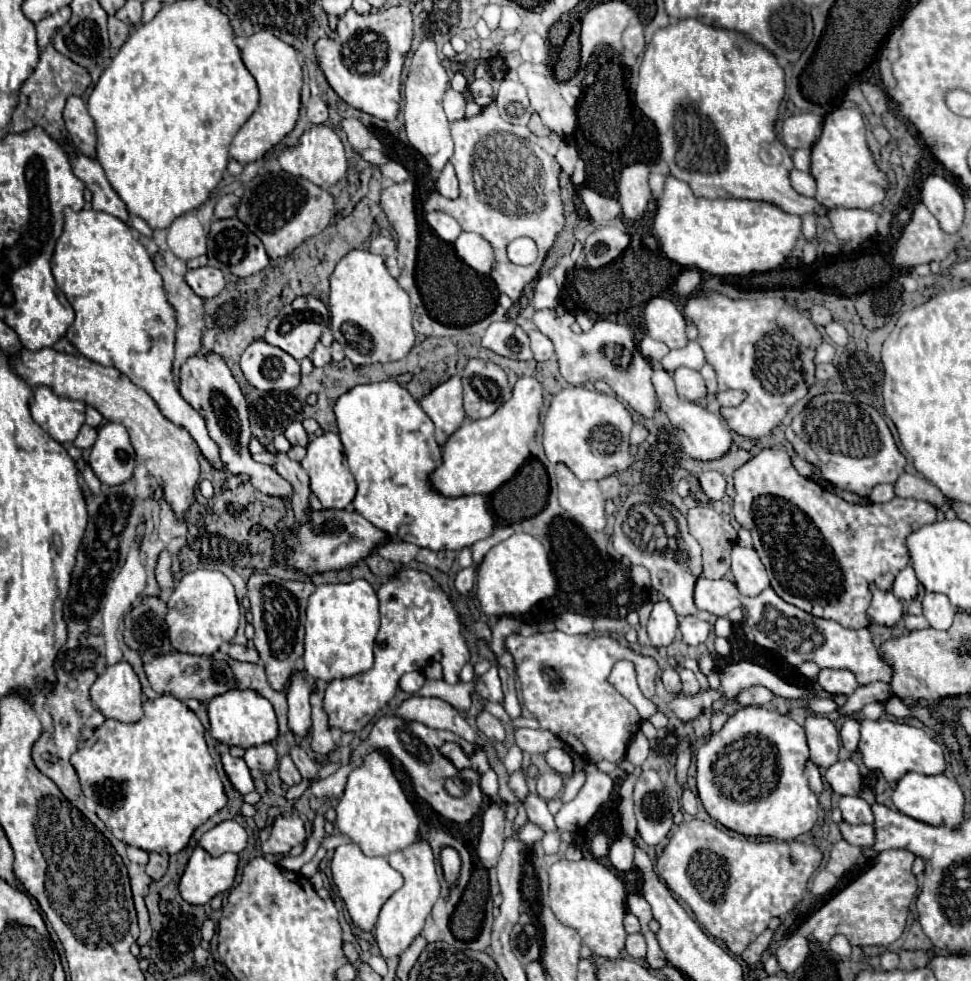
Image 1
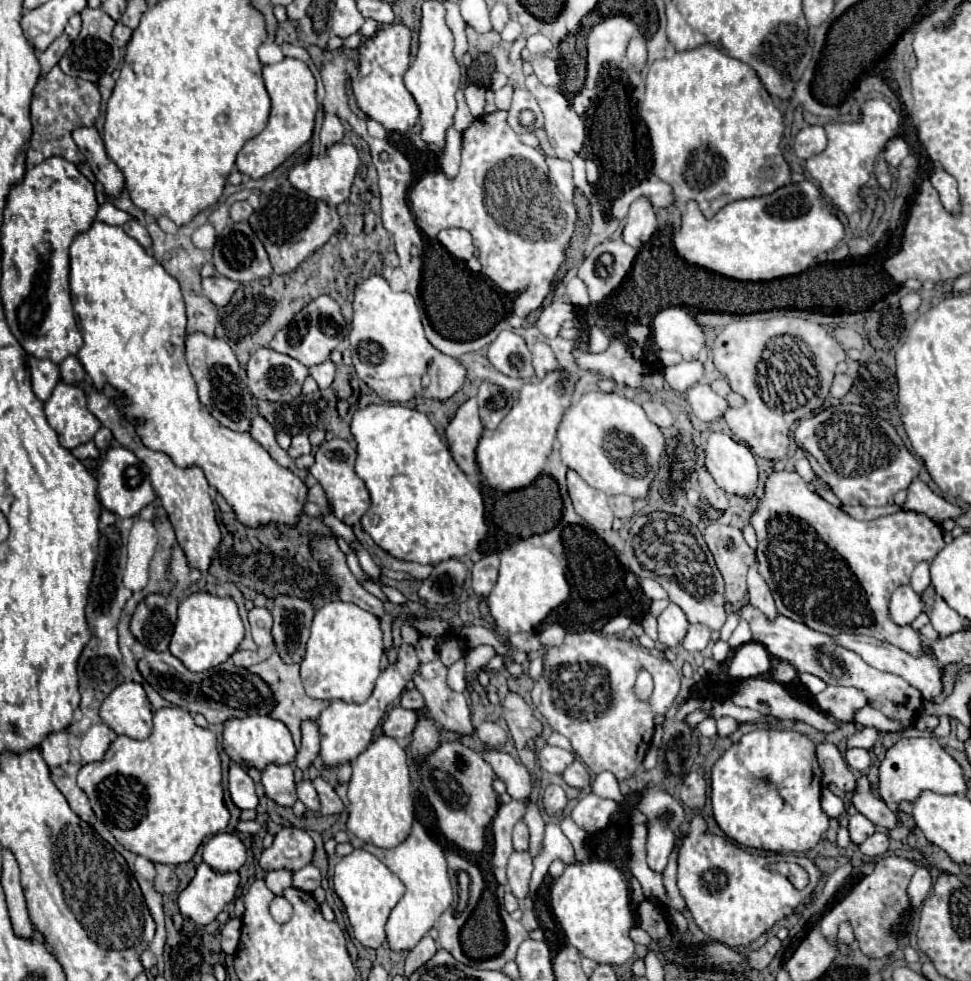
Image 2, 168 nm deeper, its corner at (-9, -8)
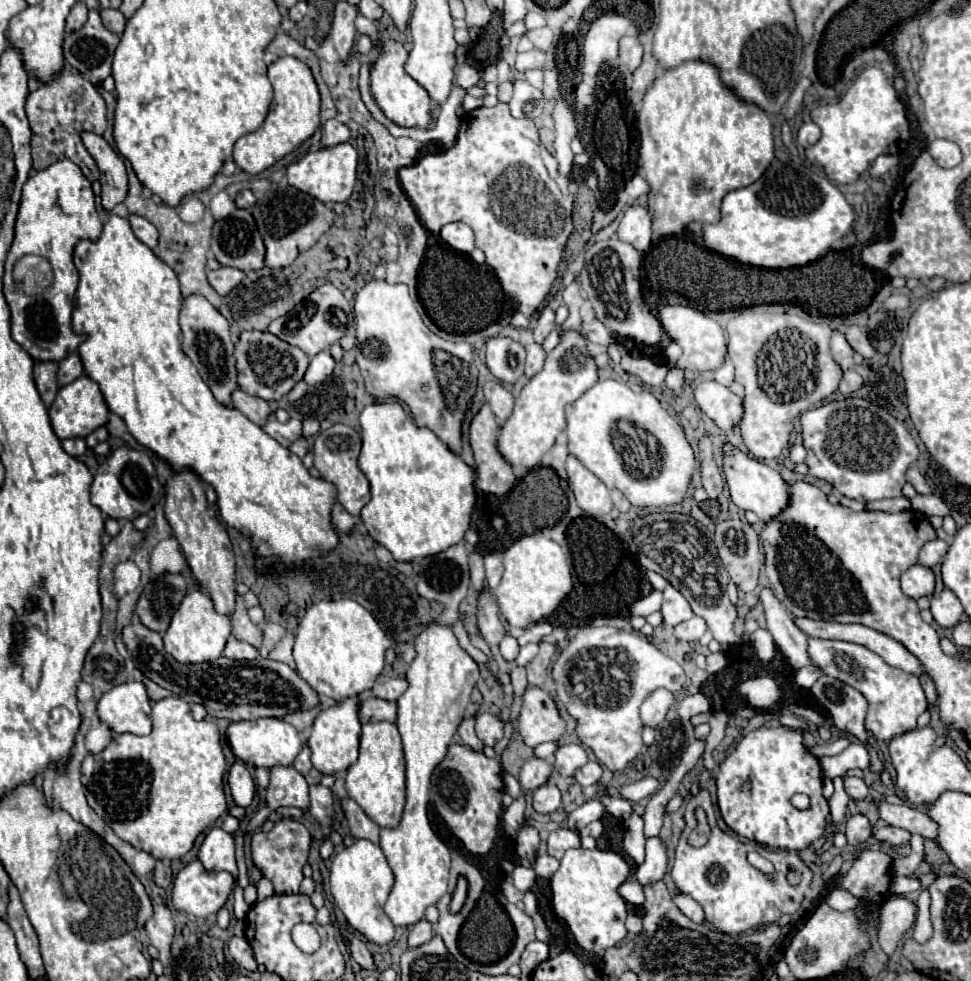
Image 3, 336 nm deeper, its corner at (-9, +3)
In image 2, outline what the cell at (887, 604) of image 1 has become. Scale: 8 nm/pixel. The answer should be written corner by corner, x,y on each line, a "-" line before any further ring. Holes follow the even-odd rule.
910,584
898,586
890,600
890,616
896,624
912,624
914,618
924,610
922,596
912,590

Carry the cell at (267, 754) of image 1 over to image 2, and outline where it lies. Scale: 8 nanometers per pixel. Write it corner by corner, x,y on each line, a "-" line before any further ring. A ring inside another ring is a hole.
266,766
262,770
262,784
266,796
278,806
294,806
298,800
296,782
290,766

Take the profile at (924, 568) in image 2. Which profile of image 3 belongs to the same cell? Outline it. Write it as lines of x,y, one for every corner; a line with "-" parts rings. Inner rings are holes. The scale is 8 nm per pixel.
934,539
934,541
928,541
922,549
920,549
920,555
918,555
918,563
932,569
936,567
940,561
942,561
942,555
946,553
948,549
948,543
946,541
940,541
940,539

